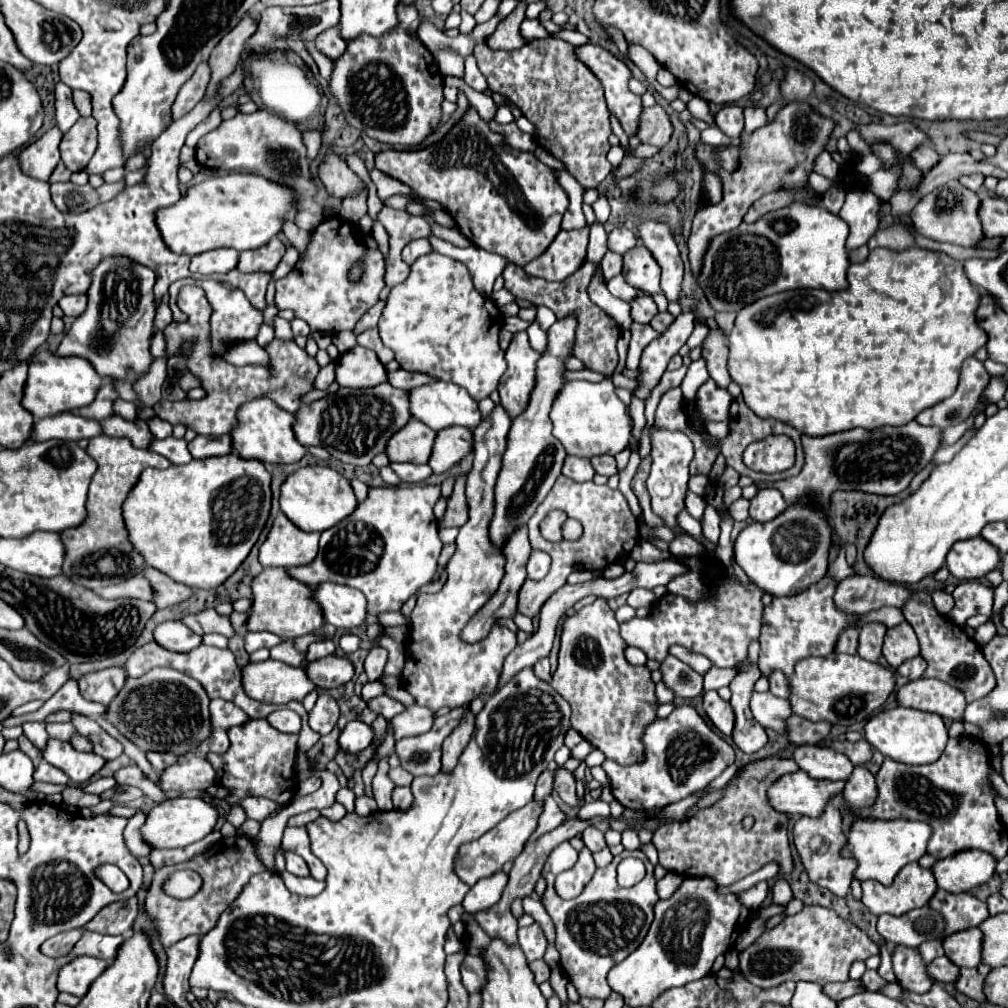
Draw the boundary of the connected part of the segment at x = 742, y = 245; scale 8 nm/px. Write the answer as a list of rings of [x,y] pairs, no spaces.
[[[789,204],[763,214],[757,222],[741,222],[733,232],[715,236],[703,256],[697,284],[715,312],[739,312],[759,298],[785,290],[839,290],[847,286],[847,234],[849,226],[823,206]]]

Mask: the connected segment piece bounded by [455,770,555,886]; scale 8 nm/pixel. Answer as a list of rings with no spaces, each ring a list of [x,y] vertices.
[[[545,770],[541,774],[541,778],[537,780],[537,788],[535,788],[535,796],[529,804],[525,804],[523,808],[515,810],[513,814],[509,814],[505,820],[501,820],[493,830],[489,830],[485,836],[481,836],[475,842],[467,842],[459,848],[457,856],[455,856],[455,874],[469,886],[473,886],[477,880],[487,878],[495,872],[499,872],[503,868],[505,862],[513,860],[519,852],[521,846],[525,846],[525,842],[533,836],[533,832],[537,830],[539,824],[539,816],[543,812],[545,806],[545,798],[553,792],[553,782],[555,782],[555,770]]]

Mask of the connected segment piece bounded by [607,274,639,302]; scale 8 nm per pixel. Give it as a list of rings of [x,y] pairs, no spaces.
[[[623,274],[615,276],[613,280],[609,280],[609,282],[607,282],[607,288],[609,288],[609,292],[611,292],[615,298],[619,298],[619,300],[631,302],[631,300],[635,300],[635,298],[639,296],[639,290],[637,290],[637,288],[631,288],[629,284],[625,284]]]

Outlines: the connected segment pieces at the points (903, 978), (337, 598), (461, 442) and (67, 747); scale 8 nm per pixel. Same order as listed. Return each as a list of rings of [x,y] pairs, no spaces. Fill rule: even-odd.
[[[895,946],[893,970],[897,976],[897,984],[907,992],[927,994],[933,986],[933,980],[925,974],[925,962],[917,954],[917,948]]]
[[[323,582],[315,588],[313,600],[319,604],[325,622],[335,628],[357,628],[367,616],[365,596],[349,586]]]
[[[449,426],[449,430],[439,430],[429,466],[435,474],[447,472],[453,464],[463,460],[473,450],[473,432],[463,426]]]
[[[49,738],[43,750],[43,758],[49,764],[61,768],[71,778],[73,784],[85,784],[105,764],[101,756],[93,752],[79,752],[71,744],[55,738]]]

